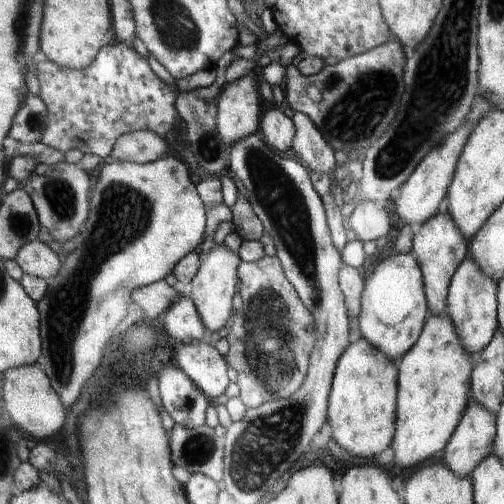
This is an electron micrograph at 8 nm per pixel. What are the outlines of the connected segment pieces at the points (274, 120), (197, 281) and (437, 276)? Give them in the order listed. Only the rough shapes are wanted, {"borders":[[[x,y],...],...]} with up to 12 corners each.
{"borders":[[[279,109],[262,114],[262,135],[280,152],[293,150],[297,129]],[[214,245],[186,288],[208,336],[230,318],[236,252]],[[446,212],[415,229],[432,316],[446,318],[468,242]]]}

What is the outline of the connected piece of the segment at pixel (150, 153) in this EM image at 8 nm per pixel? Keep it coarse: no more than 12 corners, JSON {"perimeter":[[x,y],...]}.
{"perimeter":[[127,132],[117,140],[118,162],[151,163],[166,154],[155,132]]}

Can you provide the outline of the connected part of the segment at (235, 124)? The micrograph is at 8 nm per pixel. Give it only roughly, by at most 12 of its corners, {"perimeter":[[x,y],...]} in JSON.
{"perimeter":[[247,74],[215,99],[228,150],[258,130],[260,100]]}

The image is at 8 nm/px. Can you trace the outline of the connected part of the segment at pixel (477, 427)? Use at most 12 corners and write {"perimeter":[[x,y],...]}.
{"perimeter":[[470,402],[441,459],[459,479],[493,453],[495,416]]}

